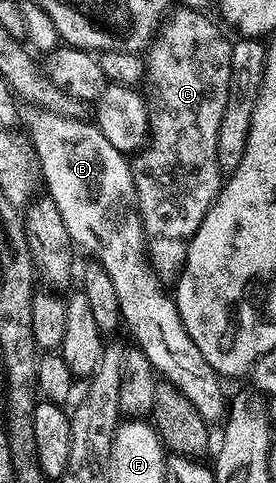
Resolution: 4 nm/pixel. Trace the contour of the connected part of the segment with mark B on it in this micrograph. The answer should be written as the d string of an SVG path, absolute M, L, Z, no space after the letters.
M21 105L18 110L18 122L32 140L32 147L40 161L40 177L47 197L58 208L62 215L62 224L66 224L66 232L73 243L76 242L89 254L89 259L95 260L110 276L114 284L114 292L118 292L118 304L123 325L128 326L132 333L131 341L140 347L140 351L150 360L153 370L167 385L177 386L198 408L198 416L202 416L209 424L219 423L226 414L226 394L220 387L221 375L198 352L198 344L190 340L180 313L171 293L160 287L161 275L156 273L156 267L150 261L148 247L144 236L144 222L140 219L140 205L136 202L136 185L132 175L129 159L121 150L114 148L106 136L91 121L76 118L62 118L52 112L46 112L37 106Z

